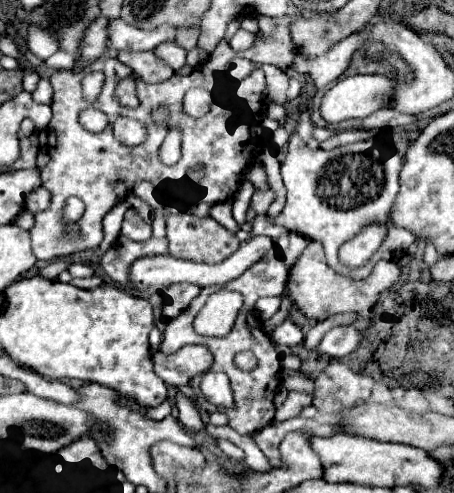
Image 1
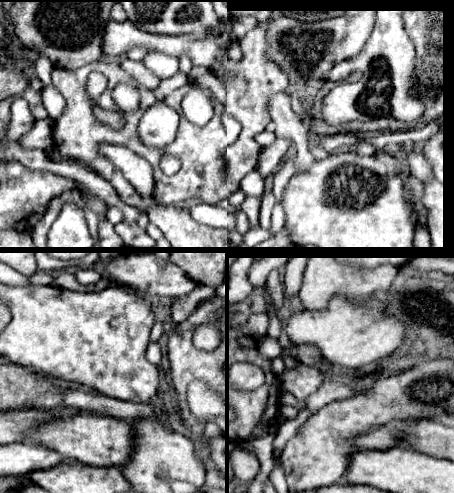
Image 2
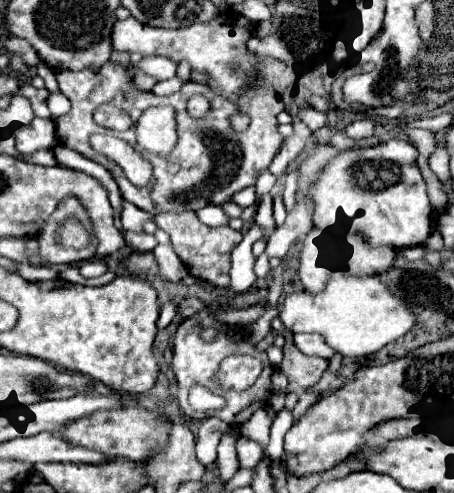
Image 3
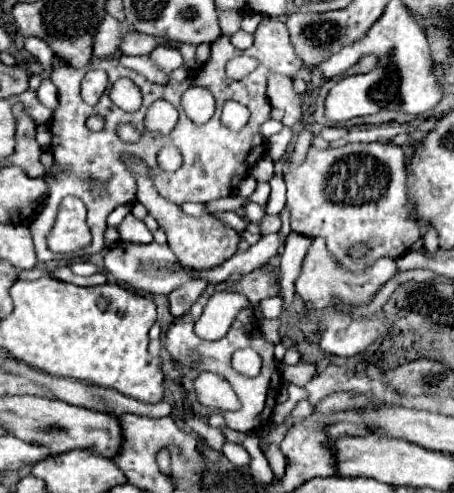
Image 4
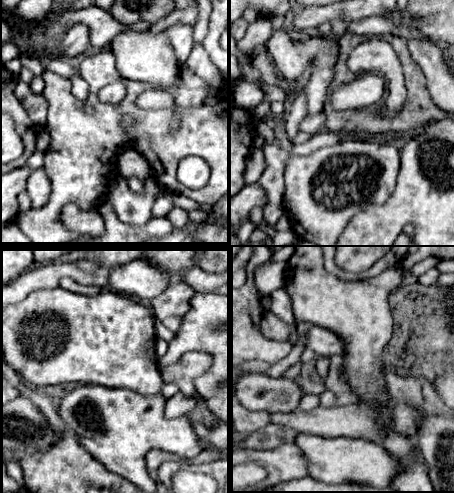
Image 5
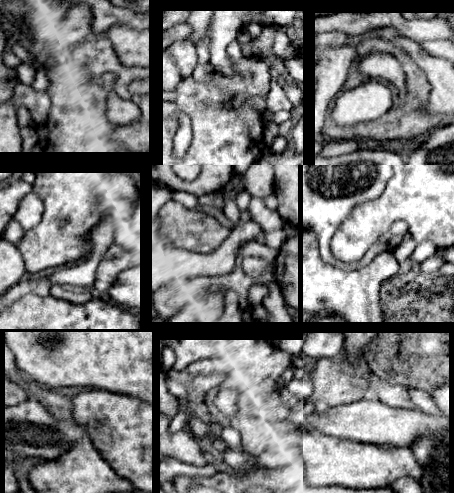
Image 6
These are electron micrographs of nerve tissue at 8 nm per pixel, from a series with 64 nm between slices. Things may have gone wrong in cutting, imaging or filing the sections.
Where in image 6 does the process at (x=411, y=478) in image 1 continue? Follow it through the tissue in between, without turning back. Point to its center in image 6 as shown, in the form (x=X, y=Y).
(x=331, y=460)

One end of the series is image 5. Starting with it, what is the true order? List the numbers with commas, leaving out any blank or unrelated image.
5, 6, 1, 4, 2, 3

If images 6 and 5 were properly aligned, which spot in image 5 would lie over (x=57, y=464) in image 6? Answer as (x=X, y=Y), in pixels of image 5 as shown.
(x=51, y=460)

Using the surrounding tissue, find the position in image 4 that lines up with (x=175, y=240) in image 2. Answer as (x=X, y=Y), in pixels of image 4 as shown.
(x=176, y=238)

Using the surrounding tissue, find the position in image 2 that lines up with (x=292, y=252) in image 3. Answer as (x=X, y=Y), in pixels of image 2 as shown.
(x=293, y=263)

